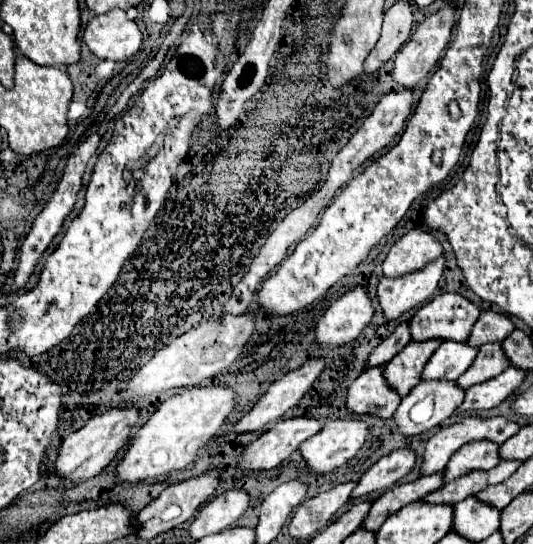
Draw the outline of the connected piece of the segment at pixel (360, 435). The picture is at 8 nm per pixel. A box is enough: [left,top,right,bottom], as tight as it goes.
[299,421,367,473]

